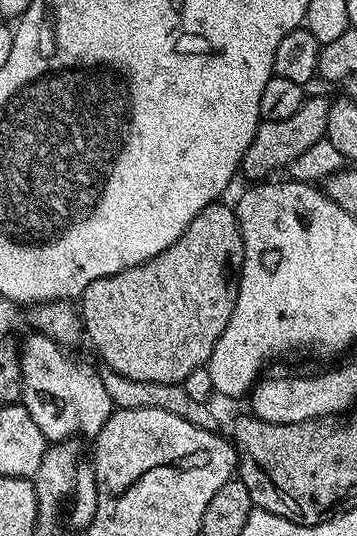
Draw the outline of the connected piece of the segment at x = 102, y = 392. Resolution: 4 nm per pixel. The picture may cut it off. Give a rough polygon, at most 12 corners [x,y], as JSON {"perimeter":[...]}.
{"perimeter":[[51,337],[20,340],[21,401],[49,443],[96,440],[101,371]]}

